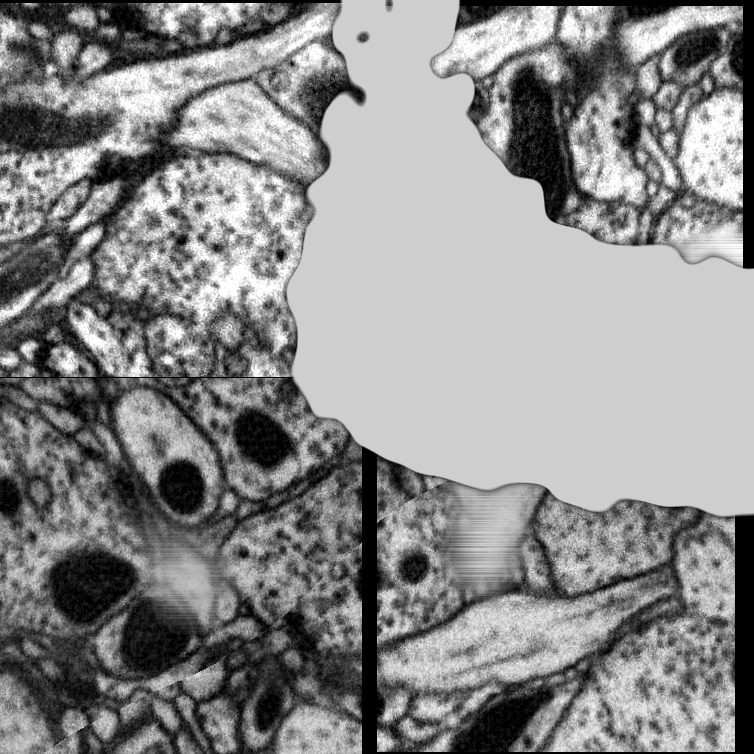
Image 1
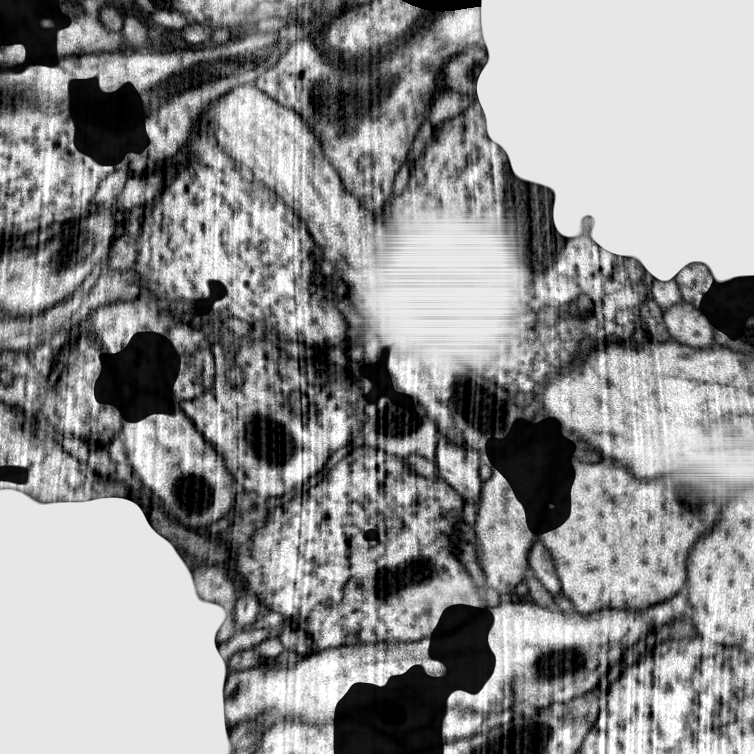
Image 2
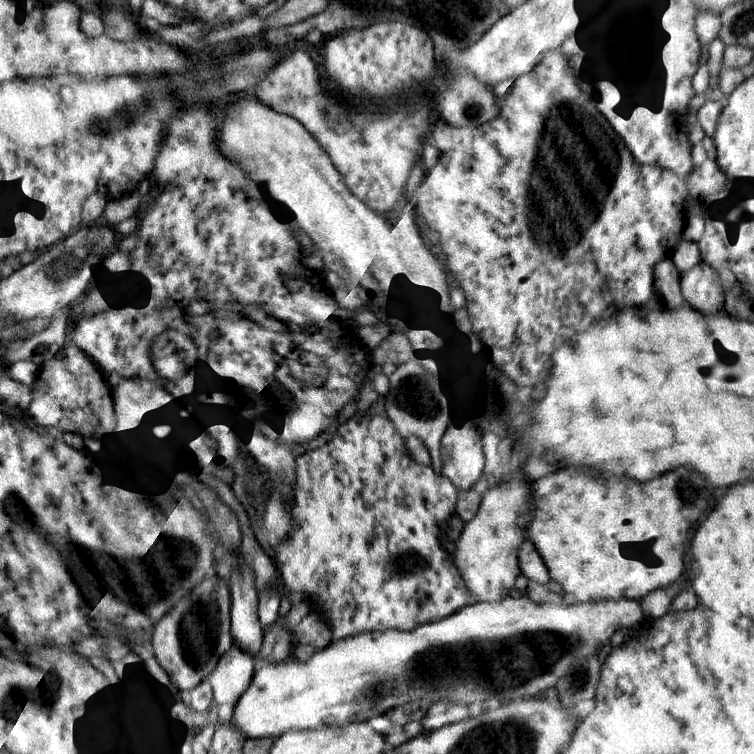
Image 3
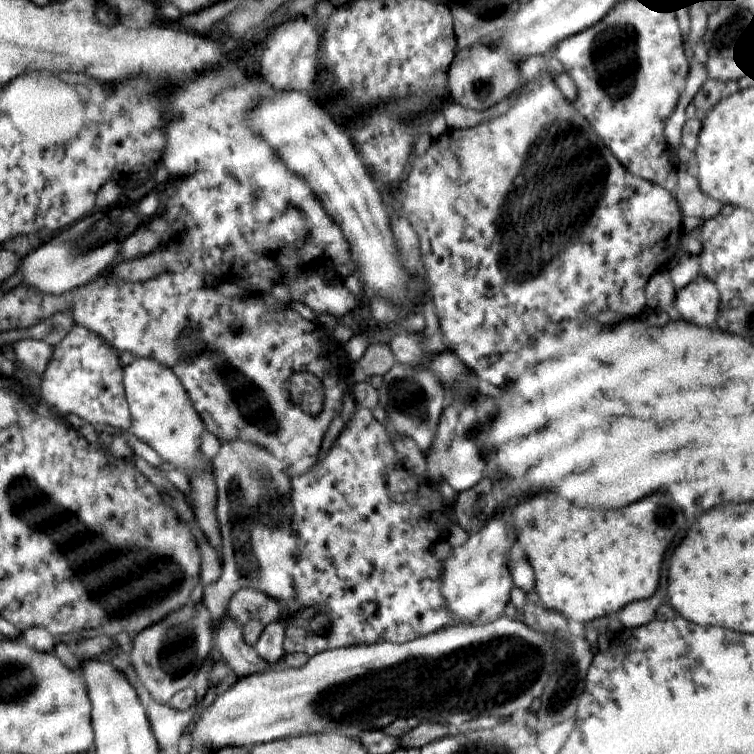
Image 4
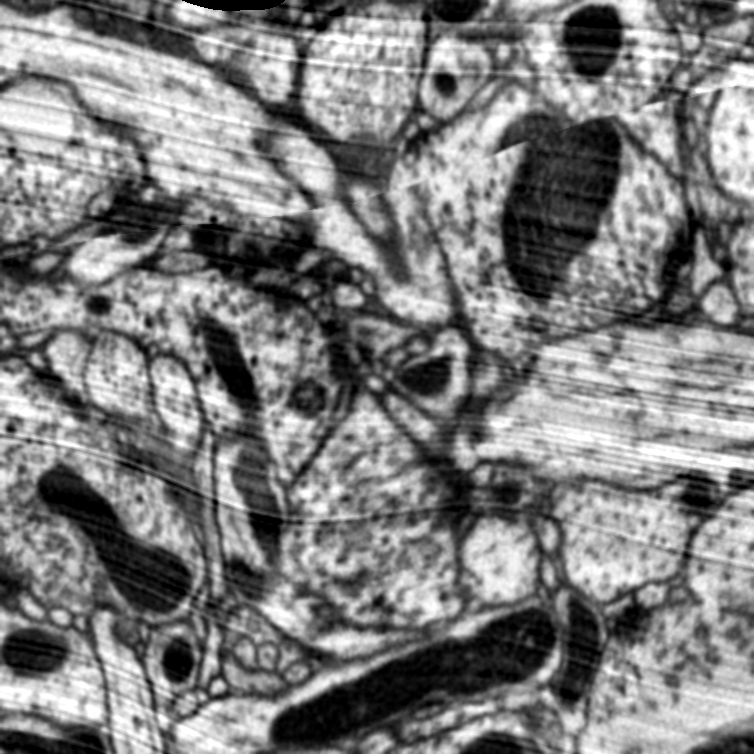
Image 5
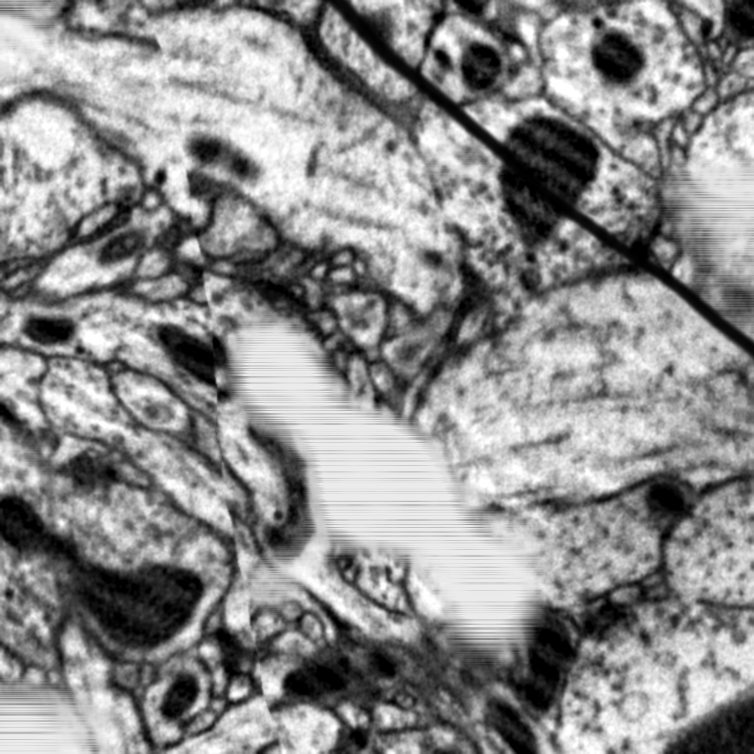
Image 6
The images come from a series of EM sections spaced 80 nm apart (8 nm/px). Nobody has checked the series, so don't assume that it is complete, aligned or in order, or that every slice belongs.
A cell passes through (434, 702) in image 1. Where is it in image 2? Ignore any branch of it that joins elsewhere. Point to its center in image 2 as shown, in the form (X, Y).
(450, 727)

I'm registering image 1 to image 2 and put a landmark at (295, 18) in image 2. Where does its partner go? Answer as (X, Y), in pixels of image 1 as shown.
(295, 19)

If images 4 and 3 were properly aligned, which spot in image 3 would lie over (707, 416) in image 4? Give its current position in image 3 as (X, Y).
(718, 391)

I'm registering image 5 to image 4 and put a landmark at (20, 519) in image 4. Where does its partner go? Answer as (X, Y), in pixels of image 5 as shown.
(56, 504)

